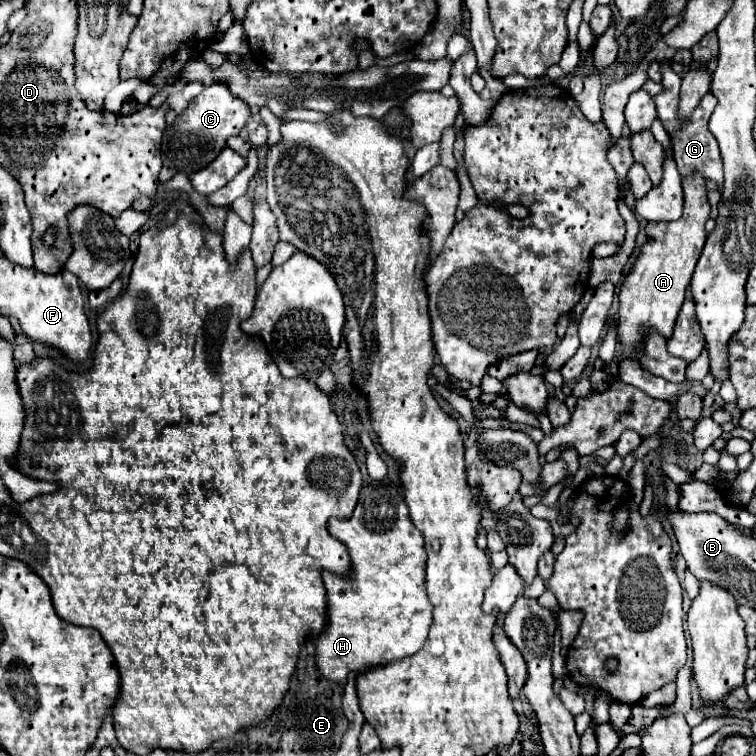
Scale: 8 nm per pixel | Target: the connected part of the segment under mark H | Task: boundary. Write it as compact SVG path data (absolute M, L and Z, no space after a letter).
M370 483L360 491L356 511L348 521L330 521L332 537L348 547L350 571L348 575L324 575L328 621L324 631L310 639L316 645L316 669L322 677L346 683L348 673L366 673L378 665L414 655L426 641L432 623L432 605L426 595L426 549L422 533L408 521L408 507L404 505L402 489L392 483Z

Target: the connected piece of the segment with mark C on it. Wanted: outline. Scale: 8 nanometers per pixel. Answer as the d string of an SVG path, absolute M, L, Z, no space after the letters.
M214 83L206 87L198 97L188 103L182 115L178 115L170 125L166 125L162 135L162 171L158 175L158 181L166 183L176 173L192 175L210 165L226 147L228 137L242 131L248 117L250 107L240 97L232 95L224 83Z

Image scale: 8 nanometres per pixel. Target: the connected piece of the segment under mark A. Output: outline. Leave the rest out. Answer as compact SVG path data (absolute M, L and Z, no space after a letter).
M692 175L684 179L684 217L676 223L648 223L648 241L642 247L634 269L620 287L620 309L618 309L618 343L622 345L622 359L636 359L648 329L658 331L664 339L670 339L678 311L684 303L686 287L690 285L694 267L700 259L706 241L706 221L710 217L710 205L704 189L706 179Z

